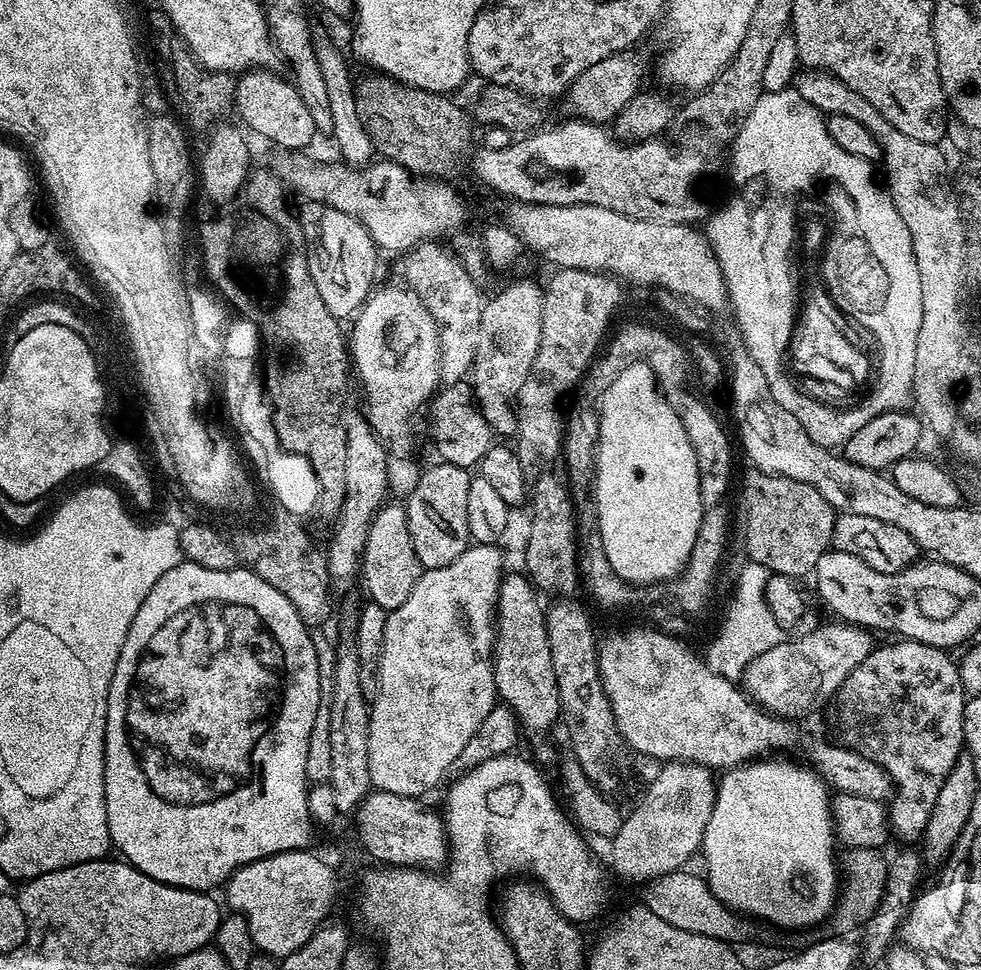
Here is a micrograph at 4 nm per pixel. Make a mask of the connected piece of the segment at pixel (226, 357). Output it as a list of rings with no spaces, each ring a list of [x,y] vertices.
[[[242,316],[228,322],[223,333],[222,358],[222,398],[226,416],[232,426],[243,455],[254,464],[259,476],[268,484],[275,503],[288,512],[304,518],[319,505],[321,495],[318,478],[309,459],[304,455],[288,452],[281,446],[277,436],[274,409],[266,397],[266,388],[260,373],[258,354],[262,350],[259,328],[255,321]]]

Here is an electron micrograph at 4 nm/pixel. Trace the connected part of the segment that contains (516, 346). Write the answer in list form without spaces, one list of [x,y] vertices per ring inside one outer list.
[[[516,280],[513,284],[508,285],[497,294],[493,300],[489,299],[482,310],[482,323],[478,329],[478,350],[474,354],[474,362],[470,373],[470,383],[473,392],[476,393],[476,405],[482,410],[482,414],[486,418],[486,422],[492,427],[493,433],[500,438],[515,437],[516,435],[516,399],[518,398],[518,390],[522,390],[522,382],[526,382],[526,378],[530,374],[530,366],[534,366],[534,354],[538,354],[538,346],[542,342],[542,310],[544,309],[544,288],[536,285],[532,280]]]

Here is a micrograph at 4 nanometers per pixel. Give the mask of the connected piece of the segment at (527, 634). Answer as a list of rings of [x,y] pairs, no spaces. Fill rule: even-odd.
[[[505,575],[494,605],[494,655],[492,669],[496,695],[512,709],[523,735],[544,736],[561,719],[554,662],[550,662],[550,642],[546,638],[545,605],[527,575]]]

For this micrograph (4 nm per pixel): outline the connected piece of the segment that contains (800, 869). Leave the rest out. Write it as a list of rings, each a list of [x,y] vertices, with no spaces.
[[[760,758],[755,762],[741,764],[739,768],[729,768],[719,777],[716,785],[716,801],[710,814],[710,820],[706,822],[704,831],[704,843],[702,845],[702,857],[708,867],[706,881],[709,889],[732,911],[743,914],[748,918],[755,918],[765,925],[771,925],[777,930],[799,930],[814,928],[823,925],[832,914],[838,897],[838,858],[836,862],[836,848],[838,841],[834,831],[832,818],[832,805],[830,803],[830,788],[825,784],[823,776],[811,767],[803,768],[800,764],[791,764],[788,760],[776,760],[780,758]]]

